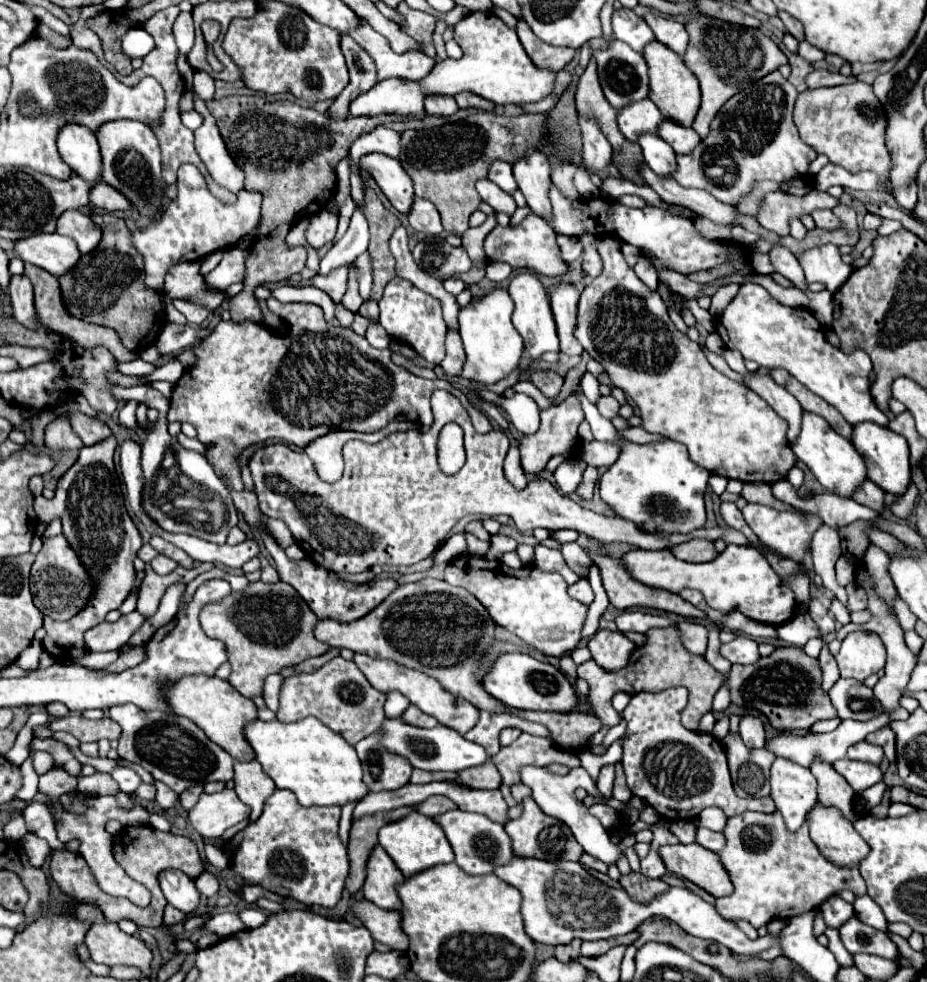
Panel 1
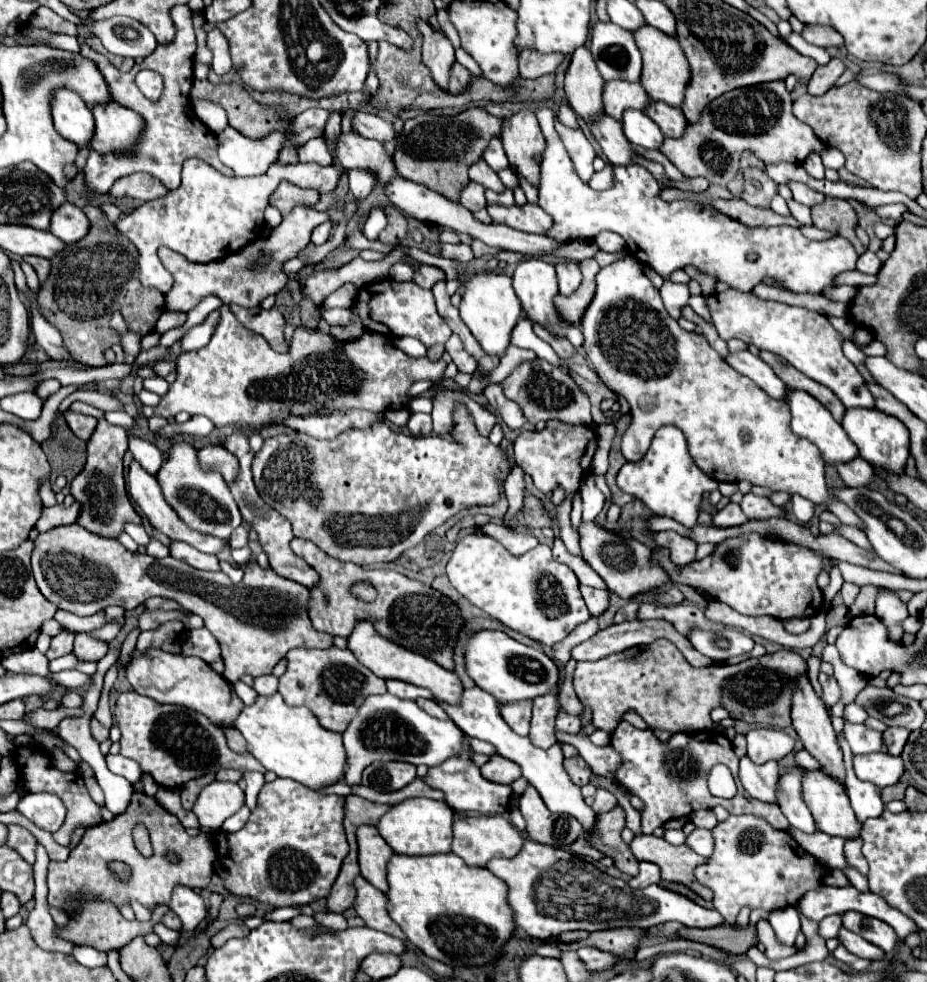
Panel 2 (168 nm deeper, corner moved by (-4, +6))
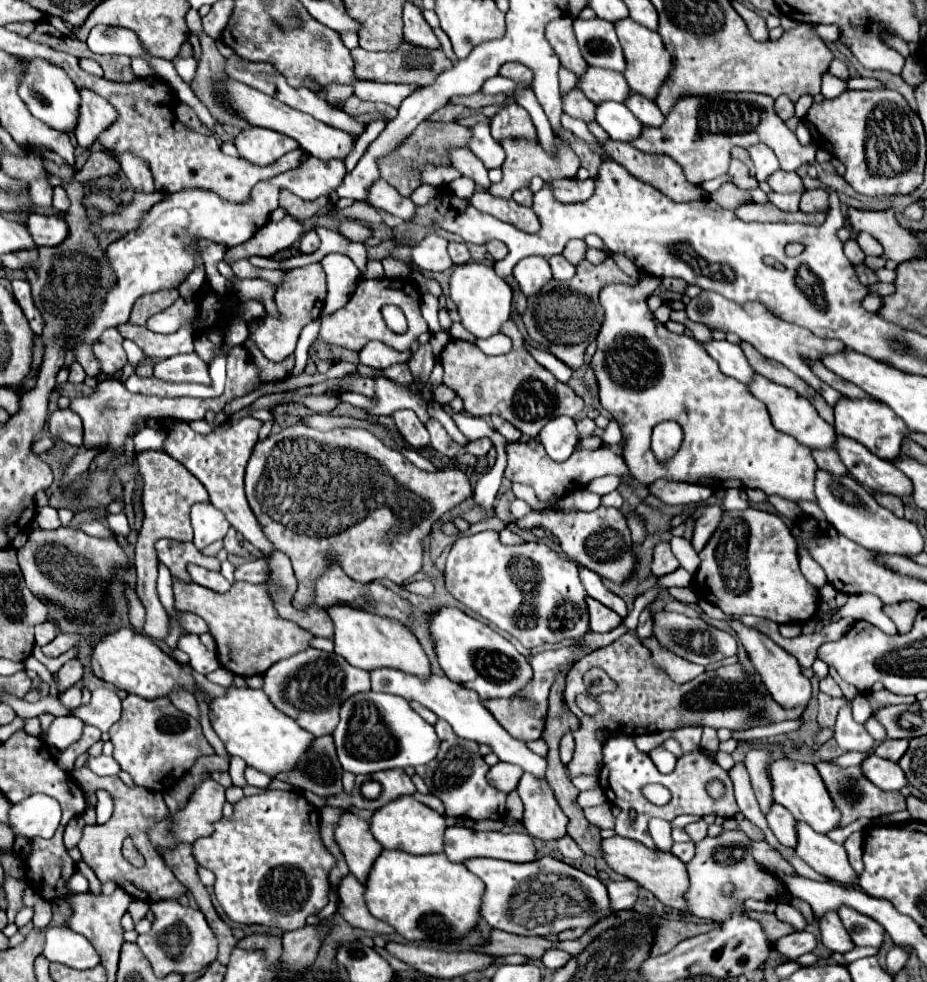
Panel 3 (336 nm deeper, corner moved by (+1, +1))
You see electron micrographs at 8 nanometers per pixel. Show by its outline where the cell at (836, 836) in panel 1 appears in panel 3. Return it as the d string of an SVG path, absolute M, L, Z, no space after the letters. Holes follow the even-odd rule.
M788 758L774 760L768 768L772 786L774 786L774 800L788 808L796 820L804 820L810 824L816 832L828 834L830 830L840 826L840 810L836 810L836 804L830 798L828 788L824 788L824 782L816 770L814 764L804 764L804 762L794 762Z

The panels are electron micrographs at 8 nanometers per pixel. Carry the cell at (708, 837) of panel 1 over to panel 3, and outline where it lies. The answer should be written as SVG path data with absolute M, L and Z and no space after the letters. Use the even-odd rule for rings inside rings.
M684 842L684 844L674 844L670 852L674 852L674 856L678 856L678 858L680 858L682 862L690 862L690 860L694 858L694 854L696 854L696 846L694 846L692 842Z

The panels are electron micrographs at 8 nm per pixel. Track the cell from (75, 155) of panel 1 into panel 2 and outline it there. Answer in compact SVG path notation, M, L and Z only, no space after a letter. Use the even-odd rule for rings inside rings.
M59 89L51 101L51 115L61 137L83 147L89 145L95 129L91 107L71 89Z

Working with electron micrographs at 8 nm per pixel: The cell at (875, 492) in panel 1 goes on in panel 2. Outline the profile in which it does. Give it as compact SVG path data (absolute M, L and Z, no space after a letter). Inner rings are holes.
M855 457L853 461L847 461L847 463L837 463L835 469L839 471L839 477L847 487L869 485L871 479L875 477L873 467L863 457Z

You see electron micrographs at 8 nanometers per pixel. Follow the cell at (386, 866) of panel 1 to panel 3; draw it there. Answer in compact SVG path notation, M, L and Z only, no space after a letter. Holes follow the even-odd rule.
M352 812L342 816L342 822L336 826L336 842L340 844L350 872L366 884L368 874L372 870L372 862L382 852L382 846L376 842L376 838L370 832L370 824L366 820L360 820Z

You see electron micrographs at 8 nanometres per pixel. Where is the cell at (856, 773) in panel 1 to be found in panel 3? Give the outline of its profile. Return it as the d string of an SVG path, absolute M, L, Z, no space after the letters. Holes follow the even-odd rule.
M870 754L862 764L862 774L878 788L882 790L900 790L902 786L906 786L906 776L904 772L900 770L900 766L896 762L890 762L890 760L884 760L876 754Z

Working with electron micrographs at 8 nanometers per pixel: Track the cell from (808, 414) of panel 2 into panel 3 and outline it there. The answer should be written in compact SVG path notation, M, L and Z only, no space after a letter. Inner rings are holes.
M760 374L748 384L748 388L758 400L762 400L766 404L766 408L768 408L768 412L772 416L772 424L778 430L794 436L800 444L808 446L810 450L830 450L830 448L834 448L834 444L836 444L834 426L830 426L828 422L824 422L820 418L820 414L816 414L816 408L808 402L808 398L802 398L796 390L774 384L774 382L770 382L768 378L764 378Z

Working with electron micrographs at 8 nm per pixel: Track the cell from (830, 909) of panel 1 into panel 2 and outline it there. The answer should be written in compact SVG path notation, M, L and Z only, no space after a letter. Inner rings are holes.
M829 915L829 917L825 917L825 919L819 923L817 933L819 933L819 937L823 937L823 939L831 939L831 937L837 937L839 929L841 929L841 915Z

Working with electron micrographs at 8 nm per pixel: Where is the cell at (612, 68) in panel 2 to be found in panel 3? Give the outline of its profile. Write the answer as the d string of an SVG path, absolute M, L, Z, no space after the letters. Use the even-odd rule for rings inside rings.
M576 18L574 32L578 38L580 52L590 66L608 68L616 72L626 70L624 50L610 22L604 22L600 18L594 18L594 20Z

